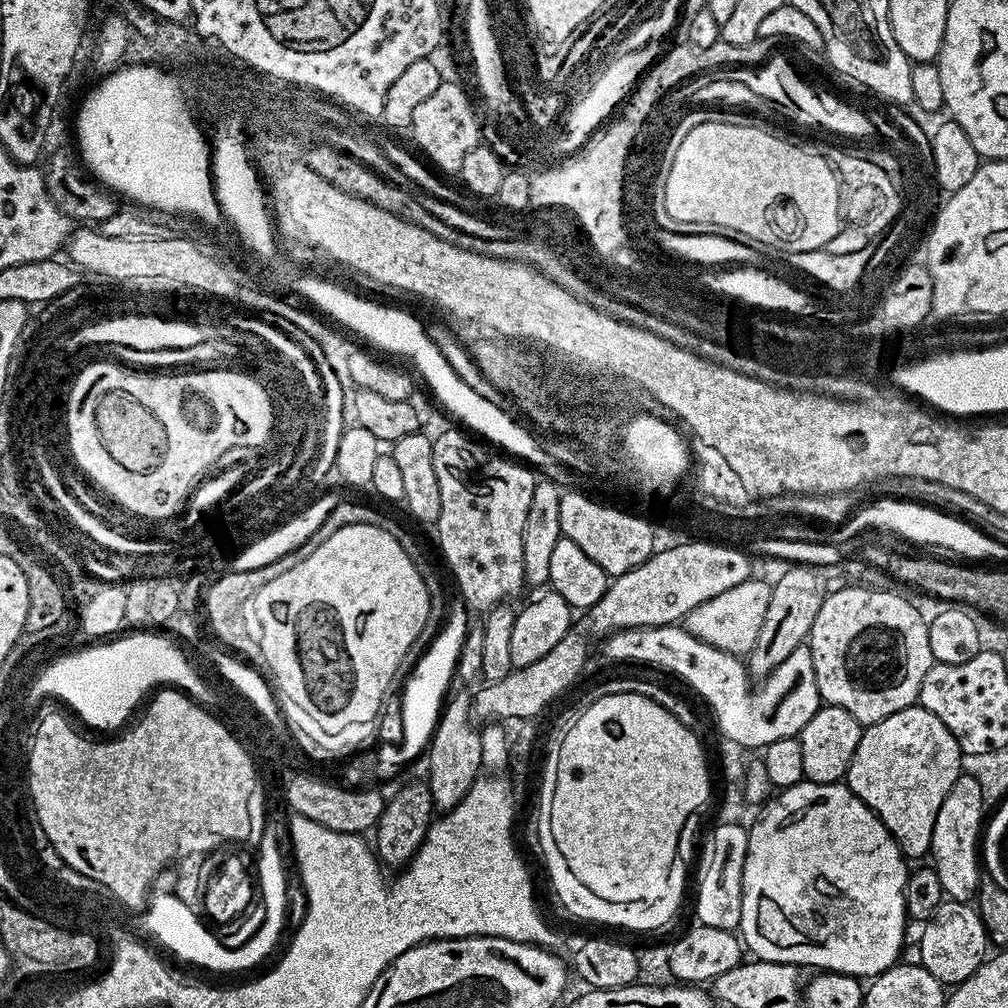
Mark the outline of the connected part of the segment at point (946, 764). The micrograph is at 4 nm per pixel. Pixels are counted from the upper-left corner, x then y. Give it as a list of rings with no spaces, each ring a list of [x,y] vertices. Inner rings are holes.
[[[913,706],[898,710],[898,714],[890,714],[890,718],[882,718],[882,722],[864,728],[858,750],[854,750],[854,758],[848,767],[846,783],[852,793],[884,823],[905,857],[927,857],[932,851],[938,810],[942,810],[946,794],[950,794],[954,782],[962,775],[960,760],[962,761],[962,753],[954,734],[950,734],[950,730],[946,730],[944,723],[934,718],[930,710]]]

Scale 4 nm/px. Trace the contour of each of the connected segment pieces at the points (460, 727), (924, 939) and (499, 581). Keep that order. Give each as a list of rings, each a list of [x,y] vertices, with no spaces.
[[[460,692],[443,705],[436,731],[426,749],[428,777],[426,783],[432,792],[432,803],[437,809],[451,810],[470,790],[482,772],[482,746],[477,725],[472,718],[472,701],[469,693]]]
[[[945,899],[932,917],[923,921],[921,928],[924,929],[920,932],[918,962],[945,986],[955,986],[970,978],[970,974],[977,972],[989,955],[990,941],[984,923],[971,903]]]
[[[444,432],[432,441],[434,475],[438,477],[438,490],[442,494],[442,510],[436,519],[434,531],[440,539],[440,552],[444,555],[444,560],[448,563],[448,568],[452,571],[452,576],[456,579],[465,602],[470,607],[477,608],[480,614],[484,614],[489,608],[511,601],[513,599],[511,596],[518,595],[522,590],[525,591],[522,526],[526,526],[526,513],[530,510],[530,497],[534,494],[538,476],[531,467],[520,462],[513,462],[489,450],[471,435],[460,432]]]

